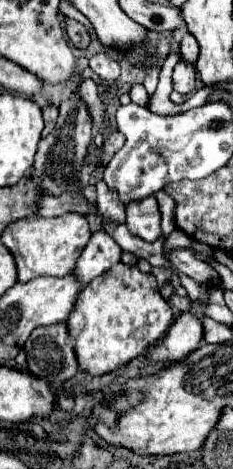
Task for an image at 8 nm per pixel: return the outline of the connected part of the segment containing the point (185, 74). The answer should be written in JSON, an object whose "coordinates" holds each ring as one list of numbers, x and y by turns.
{"coordinates":[[180,61,174,67,172,81,174,81,174,91,178,91,180,95,192,95,196,91,196,71,194,71,194,67]]}

